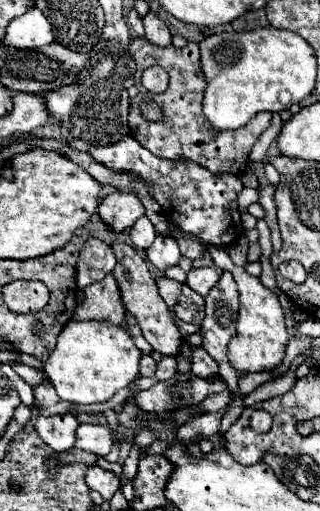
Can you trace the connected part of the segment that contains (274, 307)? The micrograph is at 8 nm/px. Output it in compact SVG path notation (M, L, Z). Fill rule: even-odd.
M210 246L210 255L214 264L234 275L238 293L240 293L240 311L238 311L238 333L228 343L228 361L236 369L236 373L258 373L272 371L284 359L288 345L288 331L284 323L284 311L280 307L278 297L266 289L258 277L252 277L242 267L234 265L228 248Z

